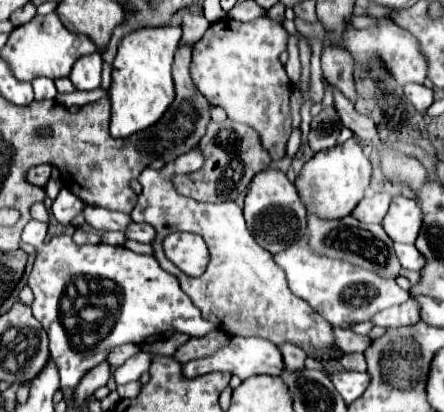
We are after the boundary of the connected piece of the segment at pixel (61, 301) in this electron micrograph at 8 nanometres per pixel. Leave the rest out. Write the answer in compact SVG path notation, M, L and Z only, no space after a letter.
M57 235L57 237L53 237L49 243L45 243L45 245L37 251L37 257L35 257L35 263L33 263L33 271L31 271L31 275L29 275L29 287L33 289L33 295L35 295L33 305L31 305L31 307L33 307L33 315L41 321L41 325L45 327L45 331L47 331L47 335L49 335L49 351L51 351L51 357L55 359L57 367L59 367L61 389L65 389L65 387L77 387L79 381L81 381L81 377L83 377L83 373L87 373L87 369L91 369L91 367L99 365L101 361L105 361L105 359L107 359L107 353L109 353L113 347L117 347L117 345L123 345L123 343L137 343L137 345L141 343L141 345L143 345L143 343L151 343L151 341L155 341L155 339L159 339L161 335L163 335L163 339L165 339L165 337L169 337L169 335L175 333L175 331L187 333L187 335L191 335L191 337L201 337L201 335L207 335L209 331L215 329L215 325L211 325L209 321L205 321L205 319L201 317L199 309L195 309L193 301L191 301L191 299L187 297L187 293L181 289L177 277L173 277L173 275L169 275L167 271L163 271L153 255L137 255L137 253L129 251L127 247L115 247L115 245L105 245L105 243L99 243L99 245L77 245L69 235Z

